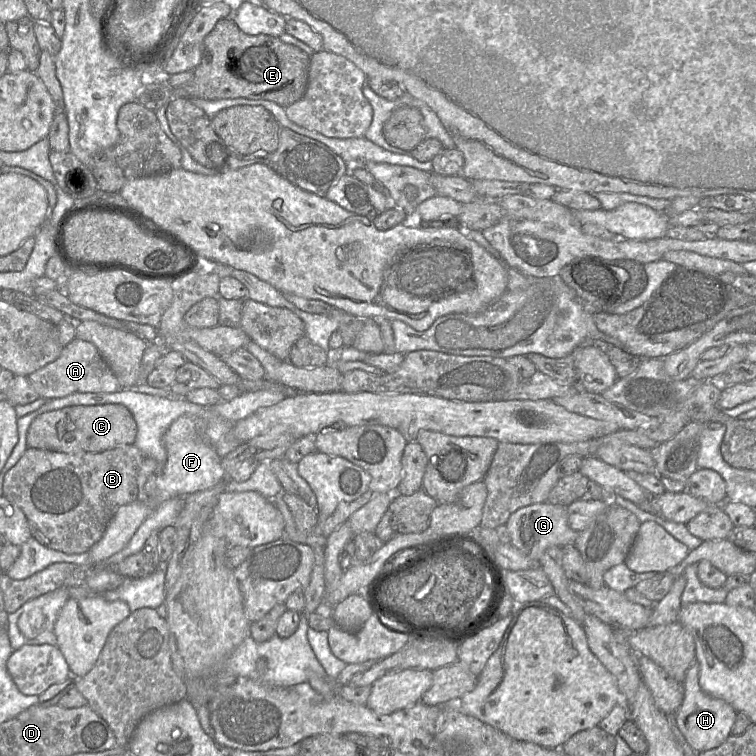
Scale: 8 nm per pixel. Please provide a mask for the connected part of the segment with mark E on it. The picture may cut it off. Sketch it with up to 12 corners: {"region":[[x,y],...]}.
{"region":[[224,18],[173,97],[304,96],[310,56]]}

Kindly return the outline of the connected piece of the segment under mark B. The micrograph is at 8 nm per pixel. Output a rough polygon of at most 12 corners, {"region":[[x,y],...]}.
{"region":[[27,448],[3,495],[66,554],[137,499],[145,456]]}

